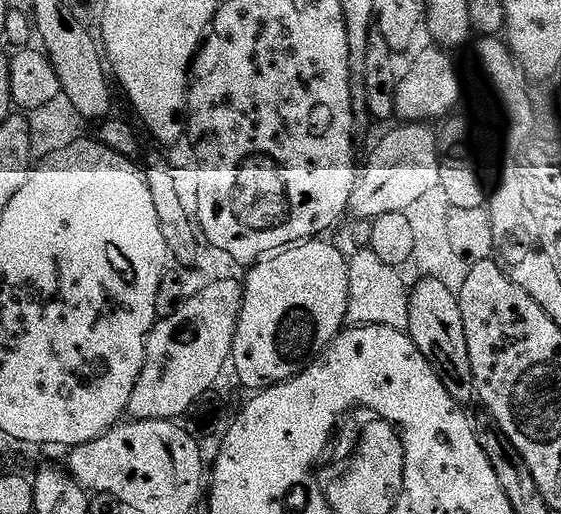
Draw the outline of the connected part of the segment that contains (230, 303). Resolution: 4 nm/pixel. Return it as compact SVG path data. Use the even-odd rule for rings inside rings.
M219 278L216 282L208 284L204 290L196 289L189 298L179 303L176 309L167 318L159 318L155 327L151 330L151 335L147 337L147 362L143 365L141 376L137 380L137 384L133 388L133 396L127 405L127 414L132 419L140 422L165 422L168 420L179 420L190 411L191 407L196 405L204 397L203 393L218 380L223 374L223 369L228 369L229 363L232 361L231 349L235 343L235 329L239 323L239 313L243 307L243 282L235 278Z

